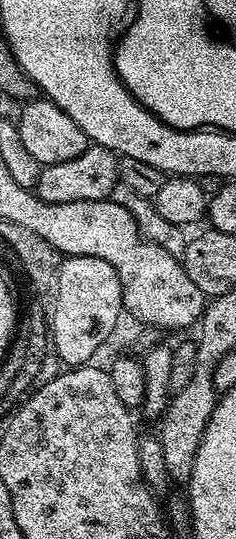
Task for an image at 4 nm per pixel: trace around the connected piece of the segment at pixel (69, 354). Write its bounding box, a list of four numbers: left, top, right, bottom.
[49,256,125,366]

